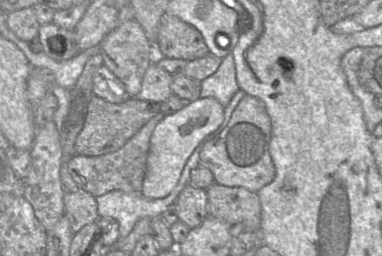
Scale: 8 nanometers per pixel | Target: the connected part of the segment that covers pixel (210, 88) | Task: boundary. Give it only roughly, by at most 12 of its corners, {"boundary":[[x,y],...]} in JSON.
{"boundary":[[234,57],[201,81],[200,97],[225,108],[238,90]]}

